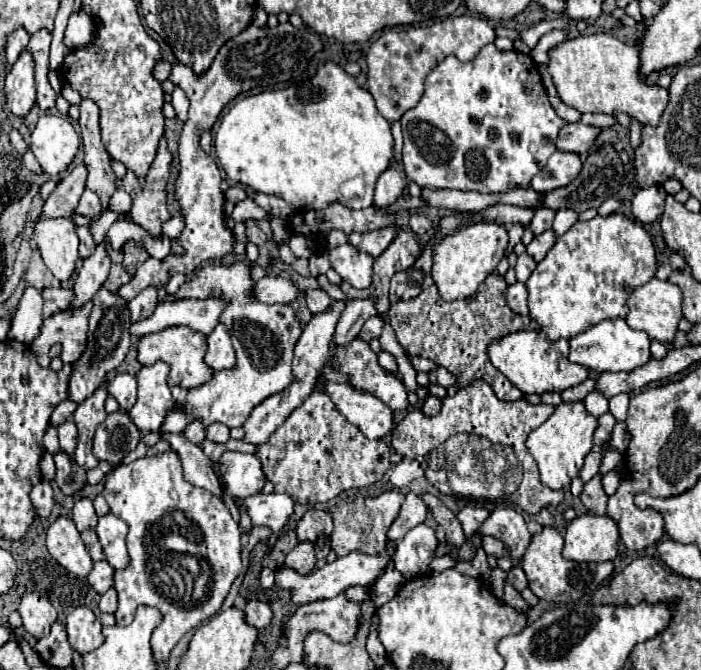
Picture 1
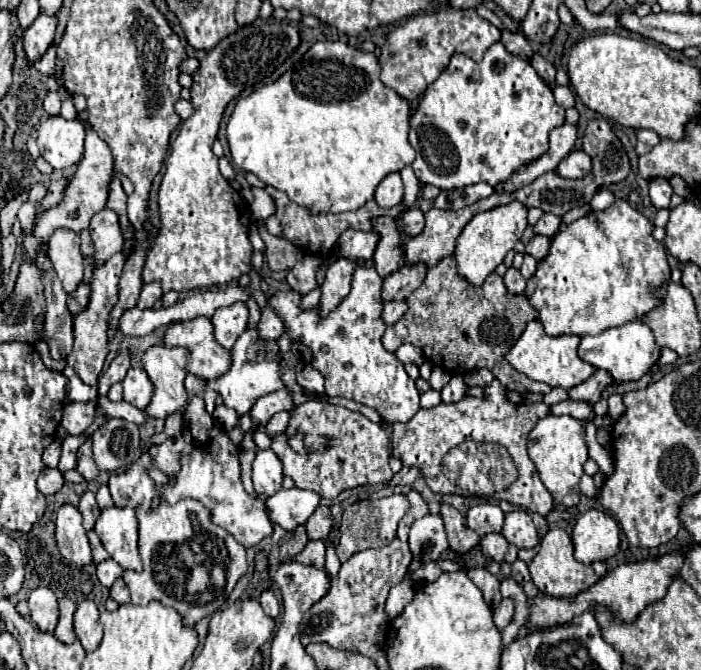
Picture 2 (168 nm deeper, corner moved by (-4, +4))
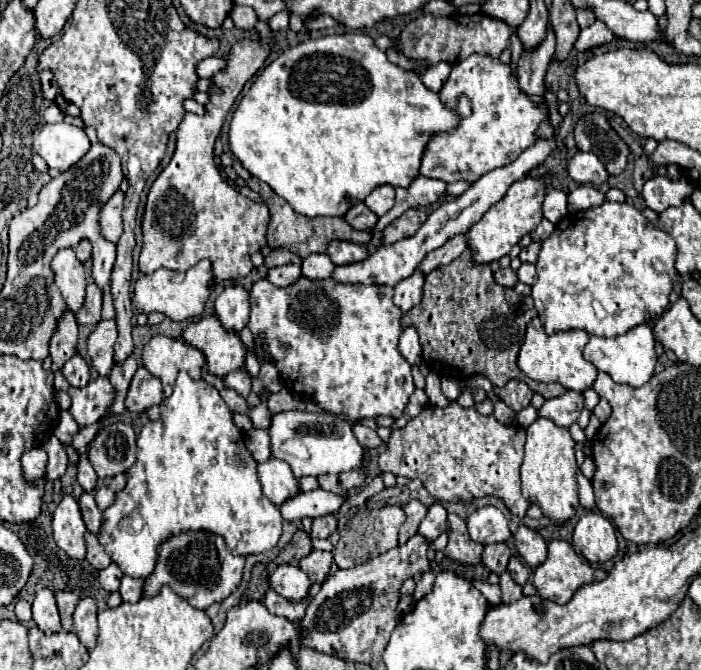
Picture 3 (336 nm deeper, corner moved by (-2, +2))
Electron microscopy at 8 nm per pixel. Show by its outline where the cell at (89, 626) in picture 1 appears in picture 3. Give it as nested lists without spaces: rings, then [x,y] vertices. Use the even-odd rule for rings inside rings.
[[[83,598],[73,614],[75,632],[87,650],[93,650],[97,644],[97,606],[93,598]]]

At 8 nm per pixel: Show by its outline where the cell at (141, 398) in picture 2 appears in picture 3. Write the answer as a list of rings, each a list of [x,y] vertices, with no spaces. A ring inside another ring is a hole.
[[[143,366],[135,372],[127,398],[125,398],[125,408],[129,412],[145,412],[149,406],[161,404],[165,398],[161,380],[151,376]]]

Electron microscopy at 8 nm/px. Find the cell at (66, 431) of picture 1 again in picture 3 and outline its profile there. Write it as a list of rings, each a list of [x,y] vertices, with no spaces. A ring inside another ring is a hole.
[[[99,376],[91,380],[85,388],[69,388],[69,396],[73,400],[69,408],[73,418],[79,422],[79,426],[91,426],[99,422],[111,408],[115,388],[109,378]]]

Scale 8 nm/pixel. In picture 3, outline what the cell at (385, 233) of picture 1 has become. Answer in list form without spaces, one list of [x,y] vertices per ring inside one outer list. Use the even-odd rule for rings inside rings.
[[[333,240],[327,246],[327,256],[331,258],[331,262],[335,266],[343,266],[343,264],[353,264],[353,262],[365,260],[367,250],[361,244],[355,244],[355,242]]]

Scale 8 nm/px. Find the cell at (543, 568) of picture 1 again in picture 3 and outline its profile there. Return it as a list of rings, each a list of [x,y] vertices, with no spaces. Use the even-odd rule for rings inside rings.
[[[565,540],[549,542],[547,560],[533,572],[537,592],[557,604],[567,604],[583,584],[593,580],[595,568]]]

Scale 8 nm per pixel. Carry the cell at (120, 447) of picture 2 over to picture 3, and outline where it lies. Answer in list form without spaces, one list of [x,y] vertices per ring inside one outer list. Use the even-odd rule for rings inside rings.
[[[113,422],[89,444],[89,462],[99,478],[113,478],[135,464],[135,432],[131,424]]]

